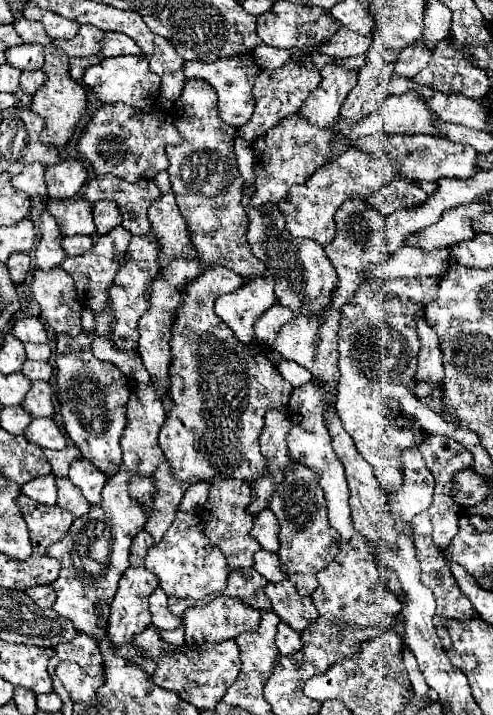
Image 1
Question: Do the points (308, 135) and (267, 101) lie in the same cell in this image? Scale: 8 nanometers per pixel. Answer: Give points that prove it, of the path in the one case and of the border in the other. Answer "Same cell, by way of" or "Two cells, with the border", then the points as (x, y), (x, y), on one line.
Two cells, with the border (252, 144), (258, 138), (264, 136), (268, 130), (276, 126), (276, 124), (284, 120), (284, 118), (298, 113)

